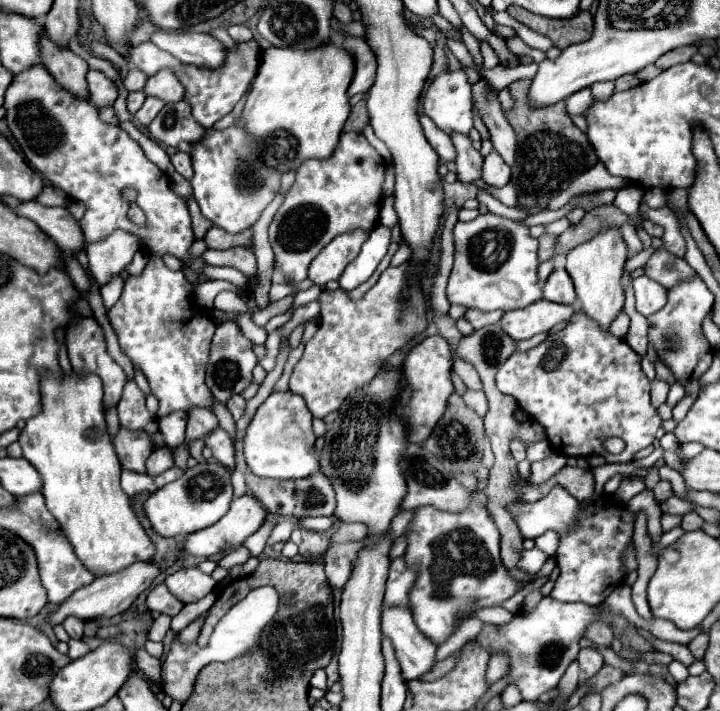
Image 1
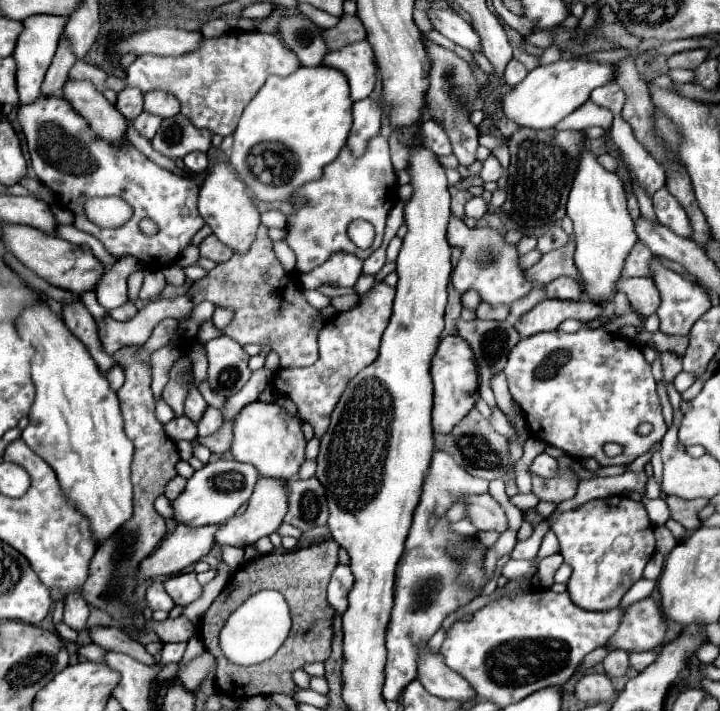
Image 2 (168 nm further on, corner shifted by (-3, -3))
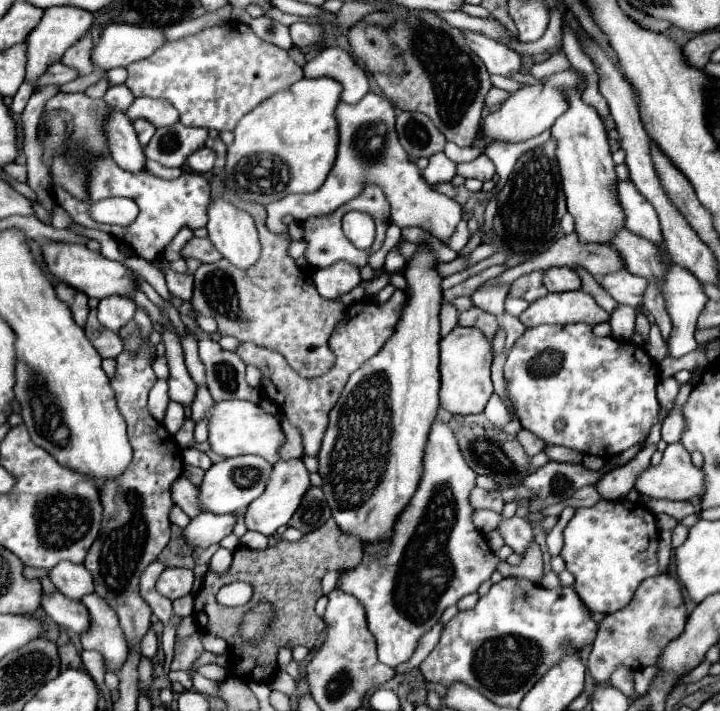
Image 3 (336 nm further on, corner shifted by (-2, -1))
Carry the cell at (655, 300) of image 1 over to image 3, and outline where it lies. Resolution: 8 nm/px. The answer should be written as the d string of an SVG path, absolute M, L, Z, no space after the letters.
M616 271L616 273L608 273L602 279L602 287L608 289L608 293L622 305L630 305L630 307L642 307L642 297L646 291L646 279L632 275L628 271Z

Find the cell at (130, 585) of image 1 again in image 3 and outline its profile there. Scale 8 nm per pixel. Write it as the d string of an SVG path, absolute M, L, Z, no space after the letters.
M204 511L198 517L190 519L190 523L182 531L182 537L184 537L184 543L192 549L196 549L196 547L206 549L214 543L220 543L222 537L232 533L234 523L236 523L234 513L214 515L214 513Z

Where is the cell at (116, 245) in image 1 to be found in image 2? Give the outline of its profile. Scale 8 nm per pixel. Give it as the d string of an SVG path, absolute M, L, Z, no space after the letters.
M127 257L127 259L119 259L113 265L113 269L105 269L105 275L99 281L99 287L95 289L95 293L99 303L107 311L127 303L127 277L135 273L137 267L139 267L139 261L135 261L133 257Z

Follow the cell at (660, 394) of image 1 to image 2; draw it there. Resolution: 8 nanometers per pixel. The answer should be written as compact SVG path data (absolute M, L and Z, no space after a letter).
M661 353L661 365L663 365L665 383L667 383L669 379L675 379L675 375L683 371L681 357L679 357L679 355L675 355L675 353Z

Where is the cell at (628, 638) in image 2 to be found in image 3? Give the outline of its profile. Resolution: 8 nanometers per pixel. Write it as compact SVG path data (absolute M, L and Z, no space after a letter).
M656 575L656 577L646 579L636 589L632 601L624 609L612 615L606 615L606 619L600 621L598 637L588 657L588 669L594 681L606 683L618 665L636 667L636 669L654 665L662 649L682 633L686 617L688 615L684 607L682 589L674 577Z

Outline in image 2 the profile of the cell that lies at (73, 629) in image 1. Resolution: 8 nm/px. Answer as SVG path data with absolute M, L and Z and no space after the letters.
M79 589L79 591L69 593L67 599L65 599L65 617L63 617L63 621L71 629L81 631L87 625L87 617L89 617L89 605L83 597L83 591Z

